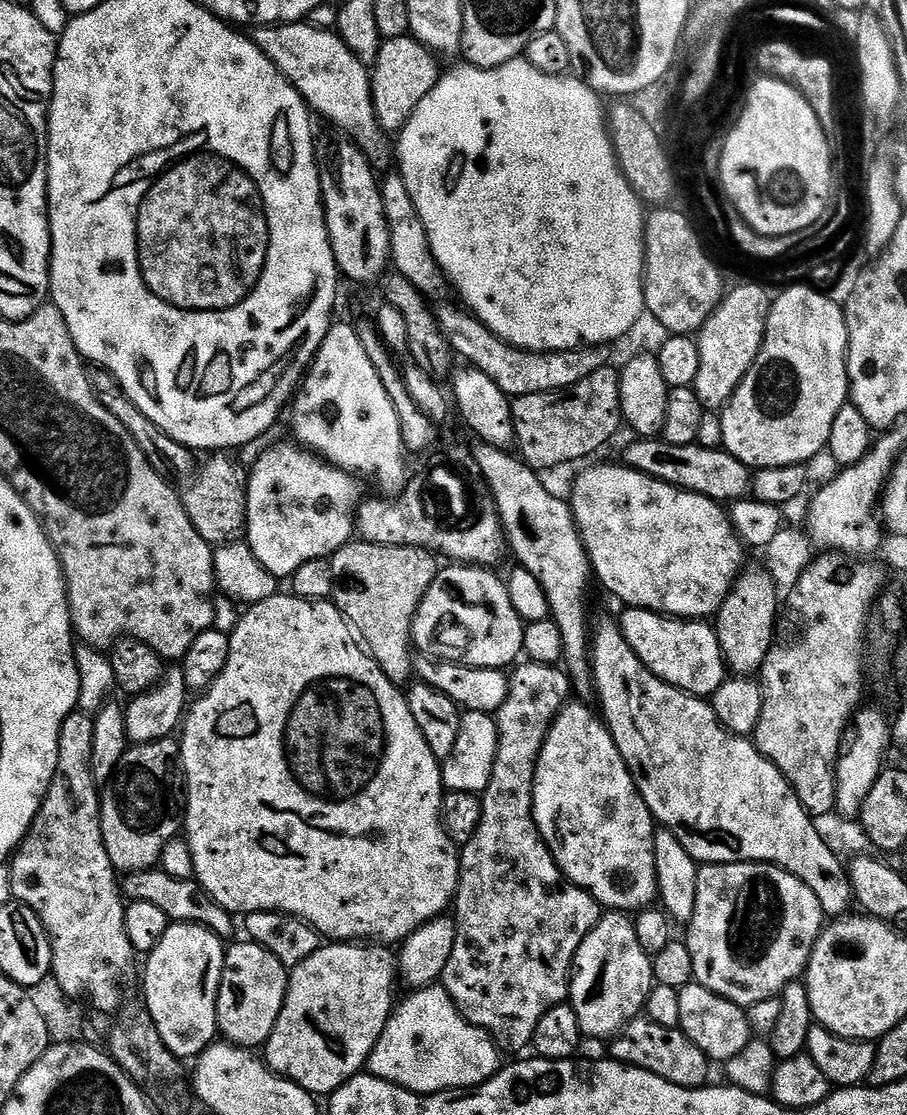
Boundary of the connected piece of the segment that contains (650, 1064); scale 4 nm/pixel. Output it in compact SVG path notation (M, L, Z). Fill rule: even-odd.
M637 1018L632 1020L611 1044L611 1059L641 1068L650 1074L658 1074L658 1078L666 1078L666 1082L674 1082L674 1086L703 1088L709 1083L708 1056L702 1050L698 1050L698 1046L694 1046L694 1042L690 1042L690 1038L686 1038L686 1034L679 1028L658 1026L658 1022L653 1020Z

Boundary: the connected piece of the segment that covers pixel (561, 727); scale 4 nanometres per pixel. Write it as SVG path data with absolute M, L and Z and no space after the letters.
M565 704L544 740L534 774L532 817L558 867L573 884L586 889L600 903L601 909L639 914L657 903L654 846L658 825L636 789L608 725L584 704Z

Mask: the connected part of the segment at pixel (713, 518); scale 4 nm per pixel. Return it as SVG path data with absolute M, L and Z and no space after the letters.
M623 463L596 464L593 468L586 469L577 478L576 485L572 488L570 503L572 514L576 517L576 526L580 529L580 536L584 540L584 548L588 551L588 560L592 563L595 579L597 581L601 580L604 583L605 590L613 592L621 600L621 605L630 608L645 608L651 612L658 612L681 620L712 618L723 607L724 600L732 593L732 589L745 567L745 565L743 566L744 552L746 553L745 545L737 535L736 527L732 524L731 515L726 511L723 503L714 501L709 496L700 496L697 492L685 492L683 488L676 488L672 484L656 480L652 476L647 476L645 472L629 468Z

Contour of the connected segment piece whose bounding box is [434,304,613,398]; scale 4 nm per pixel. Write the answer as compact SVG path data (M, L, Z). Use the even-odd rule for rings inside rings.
M450 304L435 305L434 311L444 337L452 345L453 353L459 359L461 356L471 367L482 370L482 374L486 374L486 378L490 378L490 382L494 382L498 390L502 390L509 398L543 392L563 392L565 388L572 388L578 382L590 378L590 374L598 374L598 370L613 363L613 349L607 344L581 346L568 352L527 352L498 339L469 311L462 312Z

